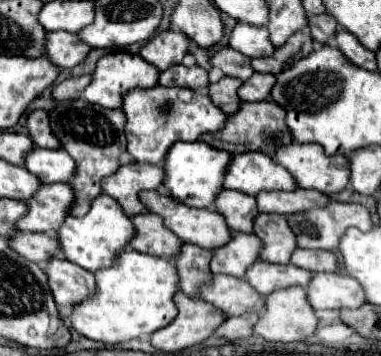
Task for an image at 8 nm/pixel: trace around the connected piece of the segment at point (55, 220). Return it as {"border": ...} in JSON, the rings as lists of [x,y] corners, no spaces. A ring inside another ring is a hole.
{"border":[[[53,183],[45,185],[35,191],[31,199],[27,199],[29,213],[17,221],[19,231],[33,231],[33,233],[45,233],[45,231],[57,231],[63,219],[67,217],[69,205],[73,203],[73,189],[67,183]]]}

